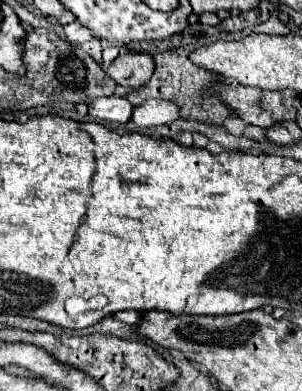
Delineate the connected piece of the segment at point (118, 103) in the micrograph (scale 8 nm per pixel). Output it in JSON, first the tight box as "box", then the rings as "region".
{"box":[88,96,132,124],"region":[[[108,96],[108,98],[96,98],[88,104],[88,114],[92,118],[98,118],[102,122],[118,122],[126,124],[132,118],[132,104],[128,98],[120,96]]]}

